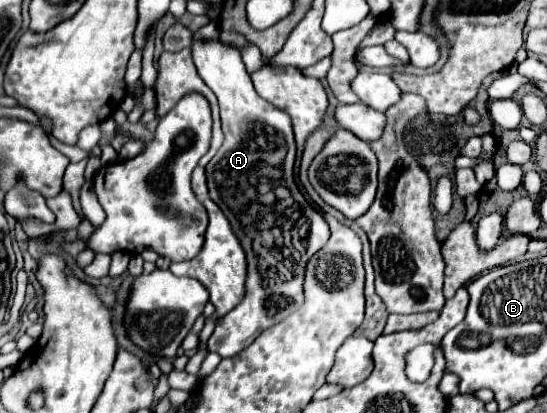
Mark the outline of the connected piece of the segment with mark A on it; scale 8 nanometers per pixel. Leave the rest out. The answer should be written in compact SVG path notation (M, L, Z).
M193 38L191 54L199 76L219 100L225 134L221 148L207 164L209 196L231 222L249 264L245 298L217 322L207 342L209 352L233 358L259 332L281 322L301 306L305 264L329 240L329 226L295 186L293 166L297 150L289 114L255 92L239 50L221 40Z

